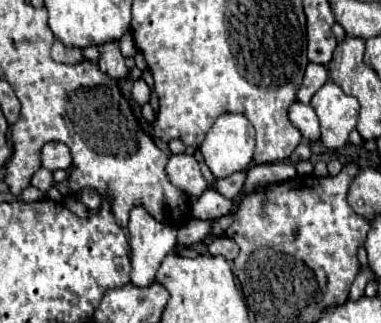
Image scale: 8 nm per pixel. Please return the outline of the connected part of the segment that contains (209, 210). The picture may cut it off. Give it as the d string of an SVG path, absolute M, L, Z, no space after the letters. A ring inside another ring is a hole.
M208 189L202 193L202 197L192 205L194 217L224 217L232 211L232 201L222 197L216 189Z

